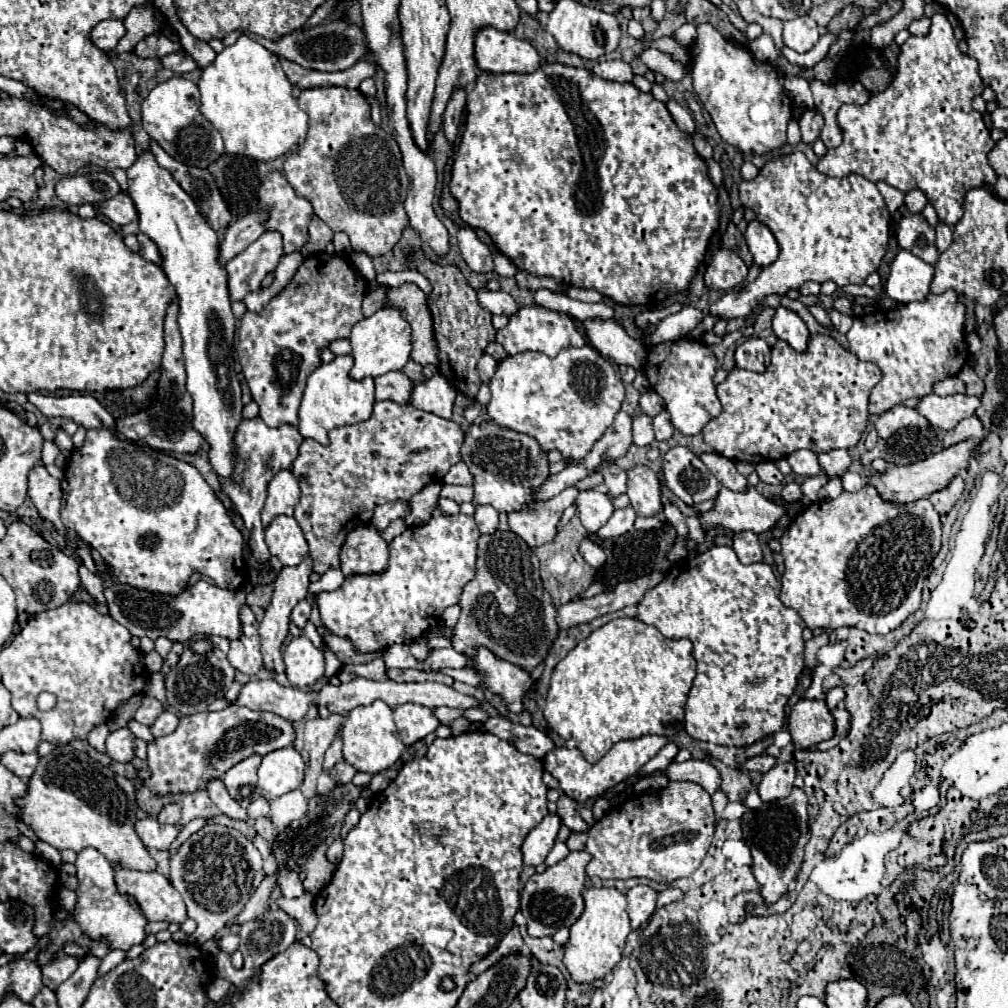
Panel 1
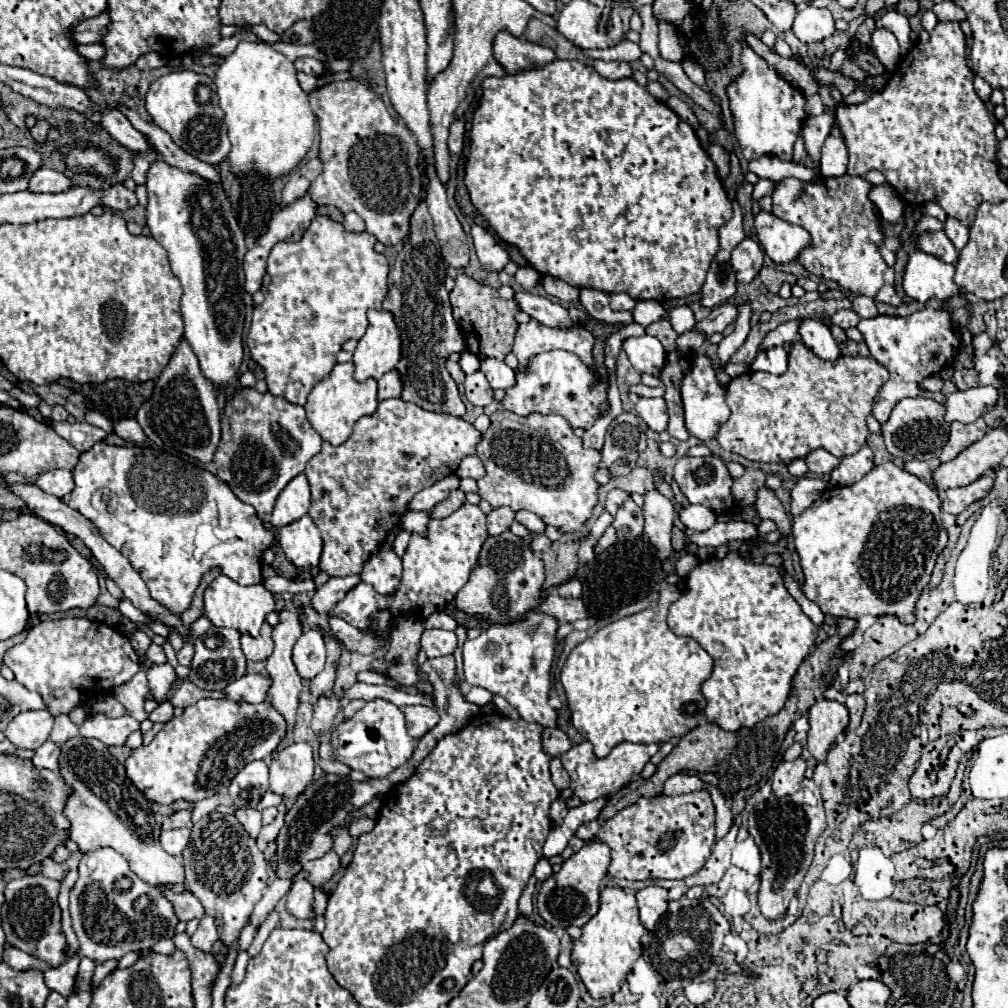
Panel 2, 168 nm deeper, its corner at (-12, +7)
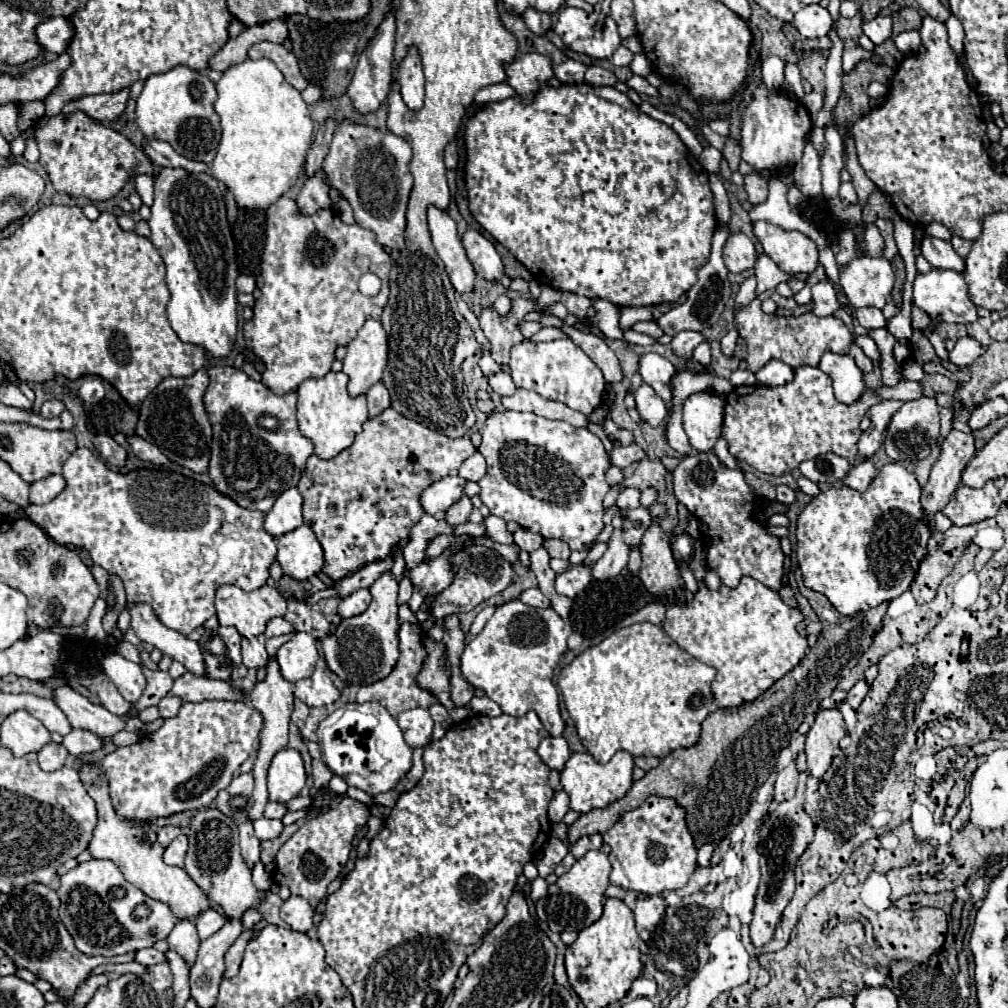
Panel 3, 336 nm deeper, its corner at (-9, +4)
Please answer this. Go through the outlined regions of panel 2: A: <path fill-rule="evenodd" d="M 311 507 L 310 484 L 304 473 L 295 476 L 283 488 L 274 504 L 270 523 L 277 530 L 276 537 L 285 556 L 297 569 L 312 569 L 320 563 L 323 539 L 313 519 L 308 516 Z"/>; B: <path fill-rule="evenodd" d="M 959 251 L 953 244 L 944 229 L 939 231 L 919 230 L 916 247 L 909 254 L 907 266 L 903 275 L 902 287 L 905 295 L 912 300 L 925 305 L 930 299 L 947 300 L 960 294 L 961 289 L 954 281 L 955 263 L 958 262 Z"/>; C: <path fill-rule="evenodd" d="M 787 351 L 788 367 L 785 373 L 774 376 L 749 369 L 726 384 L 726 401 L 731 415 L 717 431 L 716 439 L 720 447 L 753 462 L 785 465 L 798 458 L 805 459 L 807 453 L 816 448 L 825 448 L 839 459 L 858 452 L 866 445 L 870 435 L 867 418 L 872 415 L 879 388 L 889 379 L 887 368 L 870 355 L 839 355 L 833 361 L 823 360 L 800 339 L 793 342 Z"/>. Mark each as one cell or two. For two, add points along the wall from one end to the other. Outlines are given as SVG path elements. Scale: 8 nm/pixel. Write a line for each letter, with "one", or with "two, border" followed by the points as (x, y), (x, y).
A: two, border (307, 515), (302, 515), (277, 530)
B: two, border (916, 247), (935, 255), (954, 265)
C: one

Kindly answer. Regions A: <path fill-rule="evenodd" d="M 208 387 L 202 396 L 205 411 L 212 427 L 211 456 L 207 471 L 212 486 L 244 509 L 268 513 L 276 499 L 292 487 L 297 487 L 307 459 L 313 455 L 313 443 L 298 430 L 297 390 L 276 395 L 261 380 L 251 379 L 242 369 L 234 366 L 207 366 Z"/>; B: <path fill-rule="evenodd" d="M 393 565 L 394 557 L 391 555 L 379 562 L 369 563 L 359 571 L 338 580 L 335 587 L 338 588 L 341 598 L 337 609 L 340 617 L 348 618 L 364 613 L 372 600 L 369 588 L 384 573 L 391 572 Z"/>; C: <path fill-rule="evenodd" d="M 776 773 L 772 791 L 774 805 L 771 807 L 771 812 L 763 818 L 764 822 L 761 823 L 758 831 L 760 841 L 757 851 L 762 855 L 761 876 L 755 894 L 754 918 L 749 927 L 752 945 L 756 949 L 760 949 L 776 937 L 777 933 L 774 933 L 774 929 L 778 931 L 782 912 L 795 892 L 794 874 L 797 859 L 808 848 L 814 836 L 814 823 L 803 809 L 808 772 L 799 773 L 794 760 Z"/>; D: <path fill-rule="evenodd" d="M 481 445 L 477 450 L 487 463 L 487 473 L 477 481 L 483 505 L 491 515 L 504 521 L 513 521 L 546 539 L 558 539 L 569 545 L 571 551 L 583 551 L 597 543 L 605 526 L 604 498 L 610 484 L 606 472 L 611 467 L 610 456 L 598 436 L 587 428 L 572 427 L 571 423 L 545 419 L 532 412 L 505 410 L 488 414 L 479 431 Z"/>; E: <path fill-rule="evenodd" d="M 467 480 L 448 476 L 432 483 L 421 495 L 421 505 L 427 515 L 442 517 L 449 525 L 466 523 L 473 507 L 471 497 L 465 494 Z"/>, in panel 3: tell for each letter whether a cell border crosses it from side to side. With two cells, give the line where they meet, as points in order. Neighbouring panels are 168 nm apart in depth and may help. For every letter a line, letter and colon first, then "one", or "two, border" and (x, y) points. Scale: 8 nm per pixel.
A: one
B: two, border (368, 588), (358, 588), (341, 598)
C: two, border (799, 773), (794, 794), (790, 798), (774, 804)
D: one
E: two, border (464, 493), (453, 504), (443, 515)

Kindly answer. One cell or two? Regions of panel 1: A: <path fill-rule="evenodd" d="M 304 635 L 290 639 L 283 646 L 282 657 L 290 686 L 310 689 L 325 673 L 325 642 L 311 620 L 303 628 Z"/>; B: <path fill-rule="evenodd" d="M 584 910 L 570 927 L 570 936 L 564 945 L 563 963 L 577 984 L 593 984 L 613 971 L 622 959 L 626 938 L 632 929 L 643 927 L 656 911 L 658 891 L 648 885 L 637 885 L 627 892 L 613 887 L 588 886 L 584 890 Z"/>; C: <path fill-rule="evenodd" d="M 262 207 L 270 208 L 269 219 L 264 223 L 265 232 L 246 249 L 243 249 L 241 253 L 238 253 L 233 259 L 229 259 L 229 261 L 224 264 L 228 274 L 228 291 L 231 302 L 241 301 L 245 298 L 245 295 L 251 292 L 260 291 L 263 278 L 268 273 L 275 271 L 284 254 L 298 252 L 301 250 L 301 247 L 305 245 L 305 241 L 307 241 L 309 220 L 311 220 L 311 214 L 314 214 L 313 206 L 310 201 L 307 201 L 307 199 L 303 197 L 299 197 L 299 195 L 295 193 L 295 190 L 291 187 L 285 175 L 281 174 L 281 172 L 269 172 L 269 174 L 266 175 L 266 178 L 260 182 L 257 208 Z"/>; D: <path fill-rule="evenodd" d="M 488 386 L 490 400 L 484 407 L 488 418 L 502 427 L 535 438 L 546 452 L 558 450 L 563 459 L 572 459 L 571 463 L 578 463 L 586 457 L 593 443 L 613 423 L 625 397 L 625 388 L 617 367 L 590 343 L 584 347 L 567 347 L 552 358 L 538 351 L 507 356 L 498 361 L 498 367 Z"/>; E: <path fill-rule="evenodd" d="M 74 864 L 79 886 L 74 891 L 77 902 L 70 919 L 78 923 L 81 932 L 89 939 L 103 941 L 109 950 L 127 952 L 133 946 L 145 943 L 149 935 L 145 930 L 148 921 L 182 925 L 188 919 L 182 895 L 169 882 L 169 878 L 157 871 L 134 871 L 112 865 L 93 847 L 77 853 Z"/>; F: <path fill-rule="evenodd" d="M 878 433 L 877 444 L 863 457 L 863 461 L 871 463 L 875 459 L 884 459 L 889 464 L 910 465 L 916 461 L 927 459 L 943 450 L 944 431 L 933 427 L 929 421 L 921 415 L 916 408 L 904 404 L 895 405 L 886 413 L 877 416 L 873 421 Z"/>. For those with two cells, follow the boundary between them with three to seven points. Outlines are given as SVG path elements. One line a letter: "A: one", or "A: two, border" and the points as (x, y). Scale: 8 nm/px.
A: two, border (304, 634), (312, 644), (322, 652)
B: two, border (625, 893), (626, 913), (632, 928)
C: two, border (265, 230), (276, 230), (281, 235), (284, 253)
D: one
E: two, border (113, 865), (116, 887), (136, 900), (142, 914), (148, 920)
F: one

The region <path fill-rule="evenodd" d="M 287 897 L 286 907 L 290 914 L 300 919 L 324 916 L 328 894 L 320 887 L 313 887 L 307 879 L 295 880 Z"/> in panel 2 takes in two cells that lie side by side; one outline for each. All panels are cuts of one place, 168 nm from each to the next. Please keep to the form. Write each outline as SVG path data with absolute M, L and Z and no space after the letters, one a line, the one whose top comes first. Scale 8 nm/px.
M307 879L295 880L286 897L286 907L290 914L300 919L315 918L315 913L312 910L314 887Z
M314 887L314 902L312 903L312 910L315 917L324 916L327 909L328 894L320 887Z

